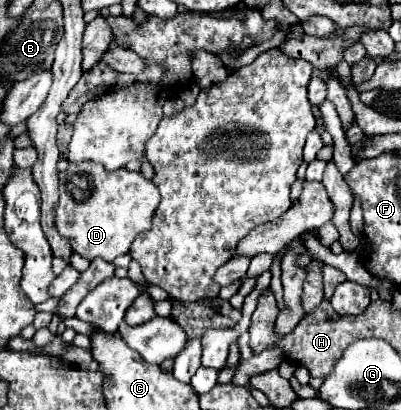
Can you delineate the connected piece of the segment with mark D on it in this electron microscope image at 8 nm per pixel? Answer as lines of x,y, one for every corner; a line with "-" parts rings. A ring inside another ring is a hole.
92,161
70,163
68,169
60,173
56,227
62,237
70,239
72,249
88,261
96,257
114,261
118,255
130,251
134,237
150,229
160,199
158,187
140,171
128,171
122,167
110,173

